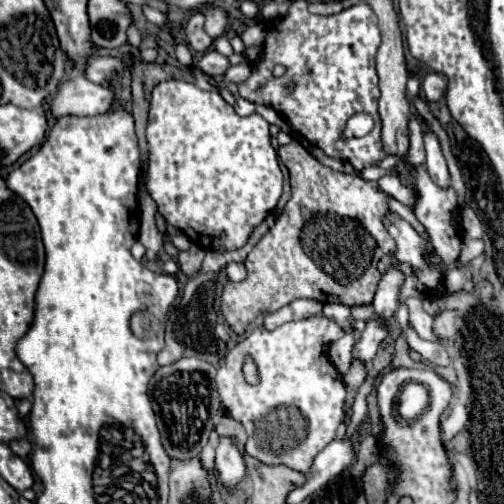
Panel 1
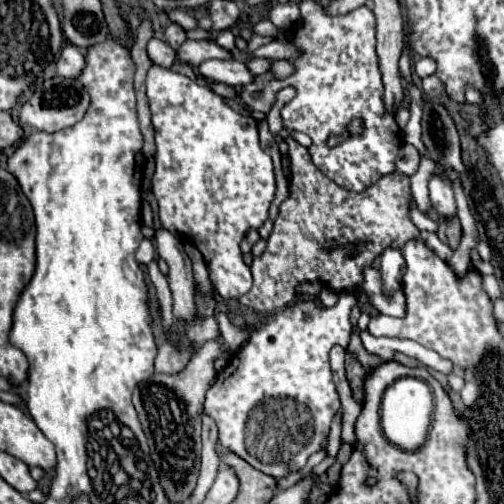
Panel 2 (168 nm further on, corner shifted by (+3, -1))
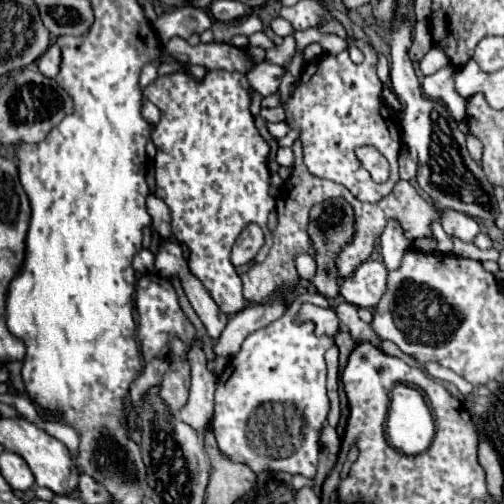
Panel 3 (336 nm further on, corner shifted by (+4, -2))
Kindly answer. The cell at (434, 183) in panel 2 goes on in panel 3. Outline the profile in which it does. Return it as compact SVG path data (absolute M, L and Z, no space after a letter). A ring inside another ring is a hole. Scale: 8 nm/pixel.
M444 210L442 228L446 230L446 234L460 238L462 242L474 242L474 238L480 234L480 226L474 218L468 218L466 214L456 214L454 210Z

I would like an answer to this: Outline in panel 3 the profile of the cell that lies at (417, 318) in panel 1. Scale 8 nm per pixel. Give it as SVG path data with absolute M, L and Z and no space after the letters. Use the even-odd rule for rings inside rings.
M380 260L362 262L350 278L346 278L340 286L340 294L346 302L360 308L374 308L384 294L388 270Z

